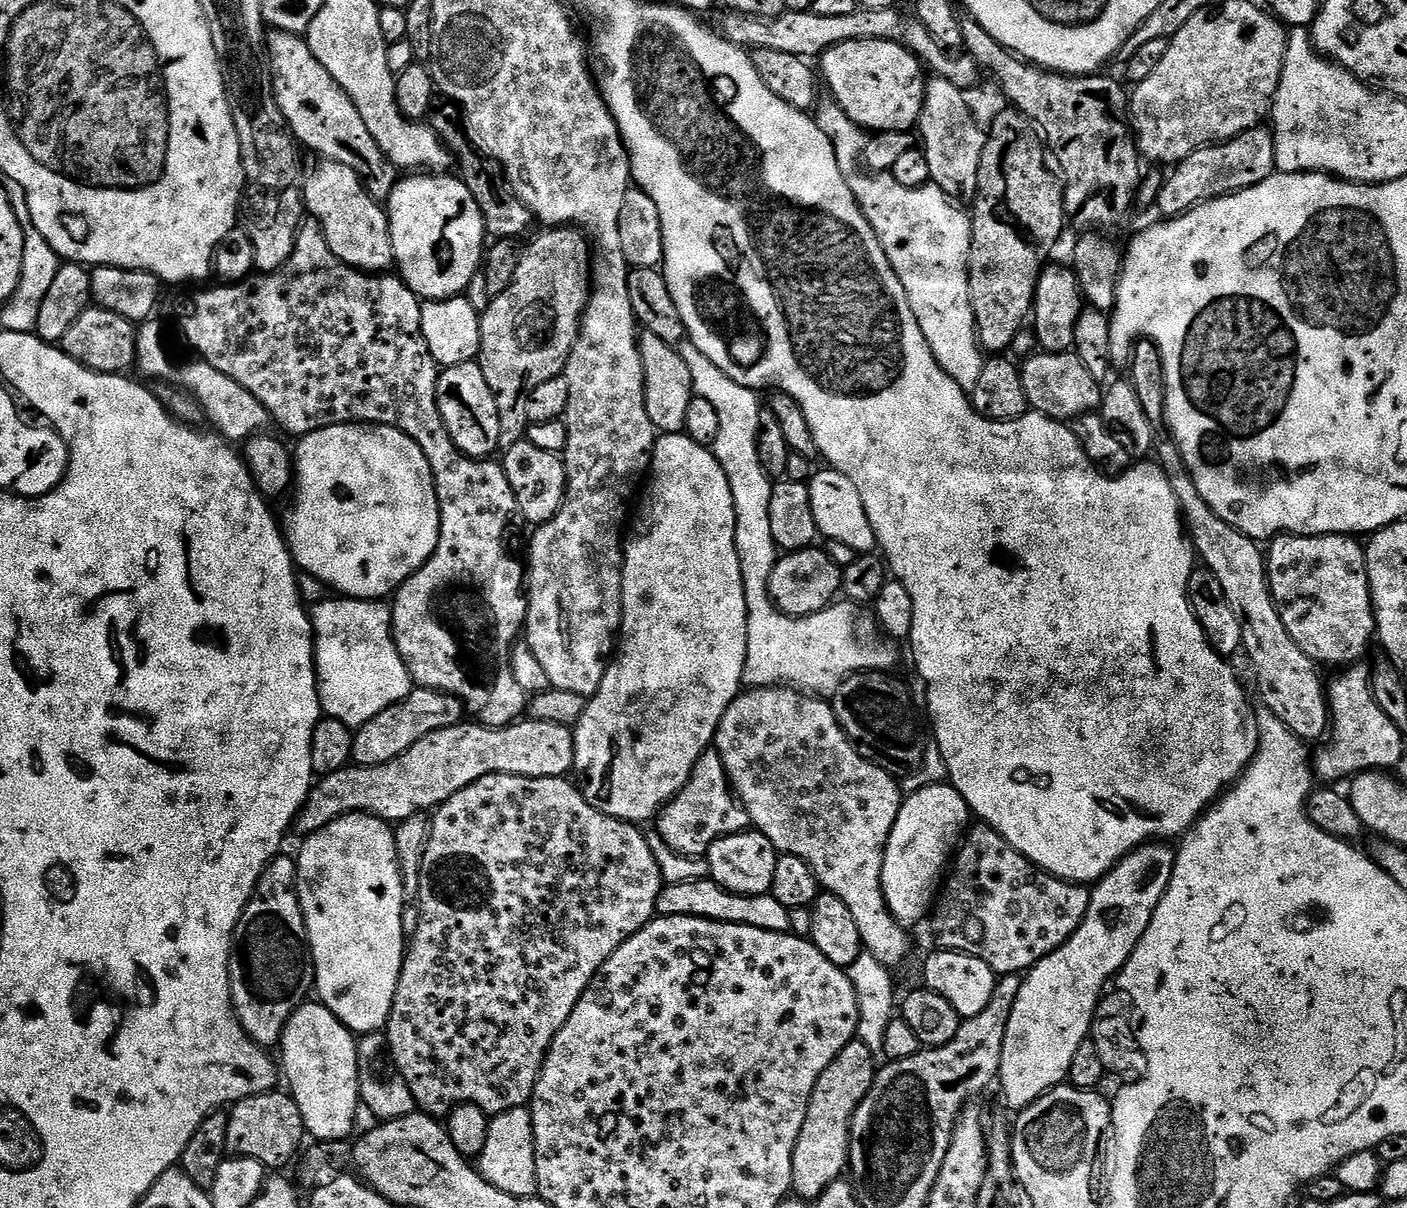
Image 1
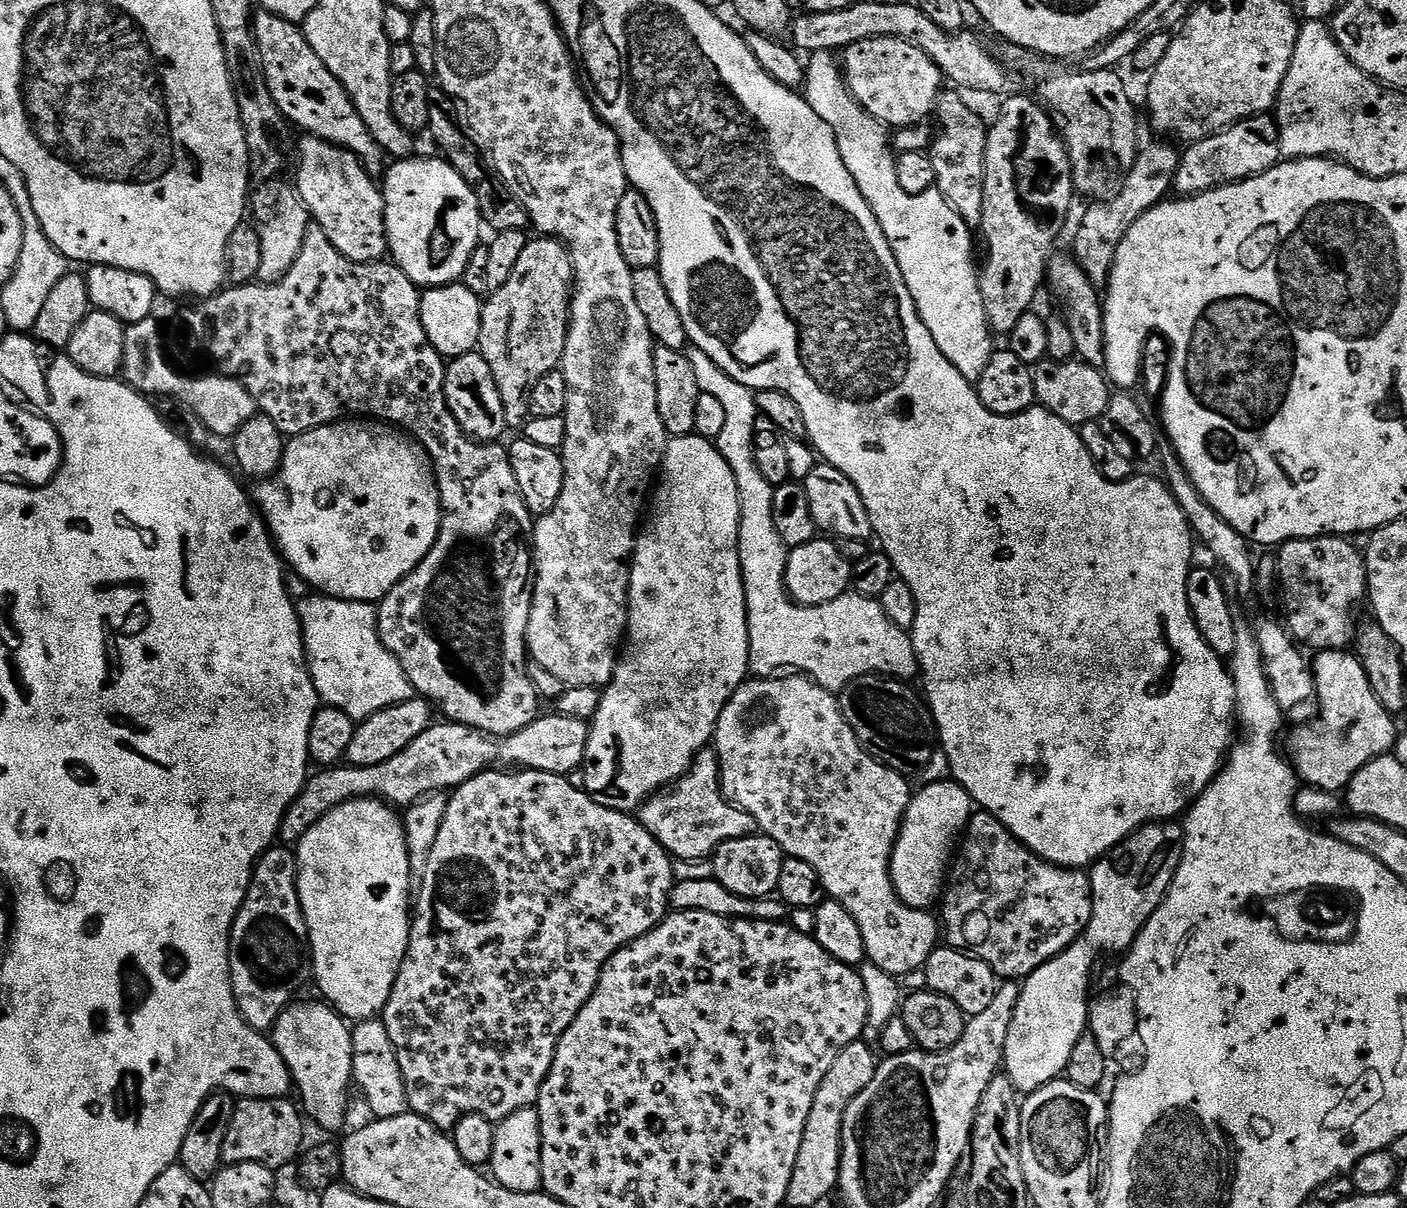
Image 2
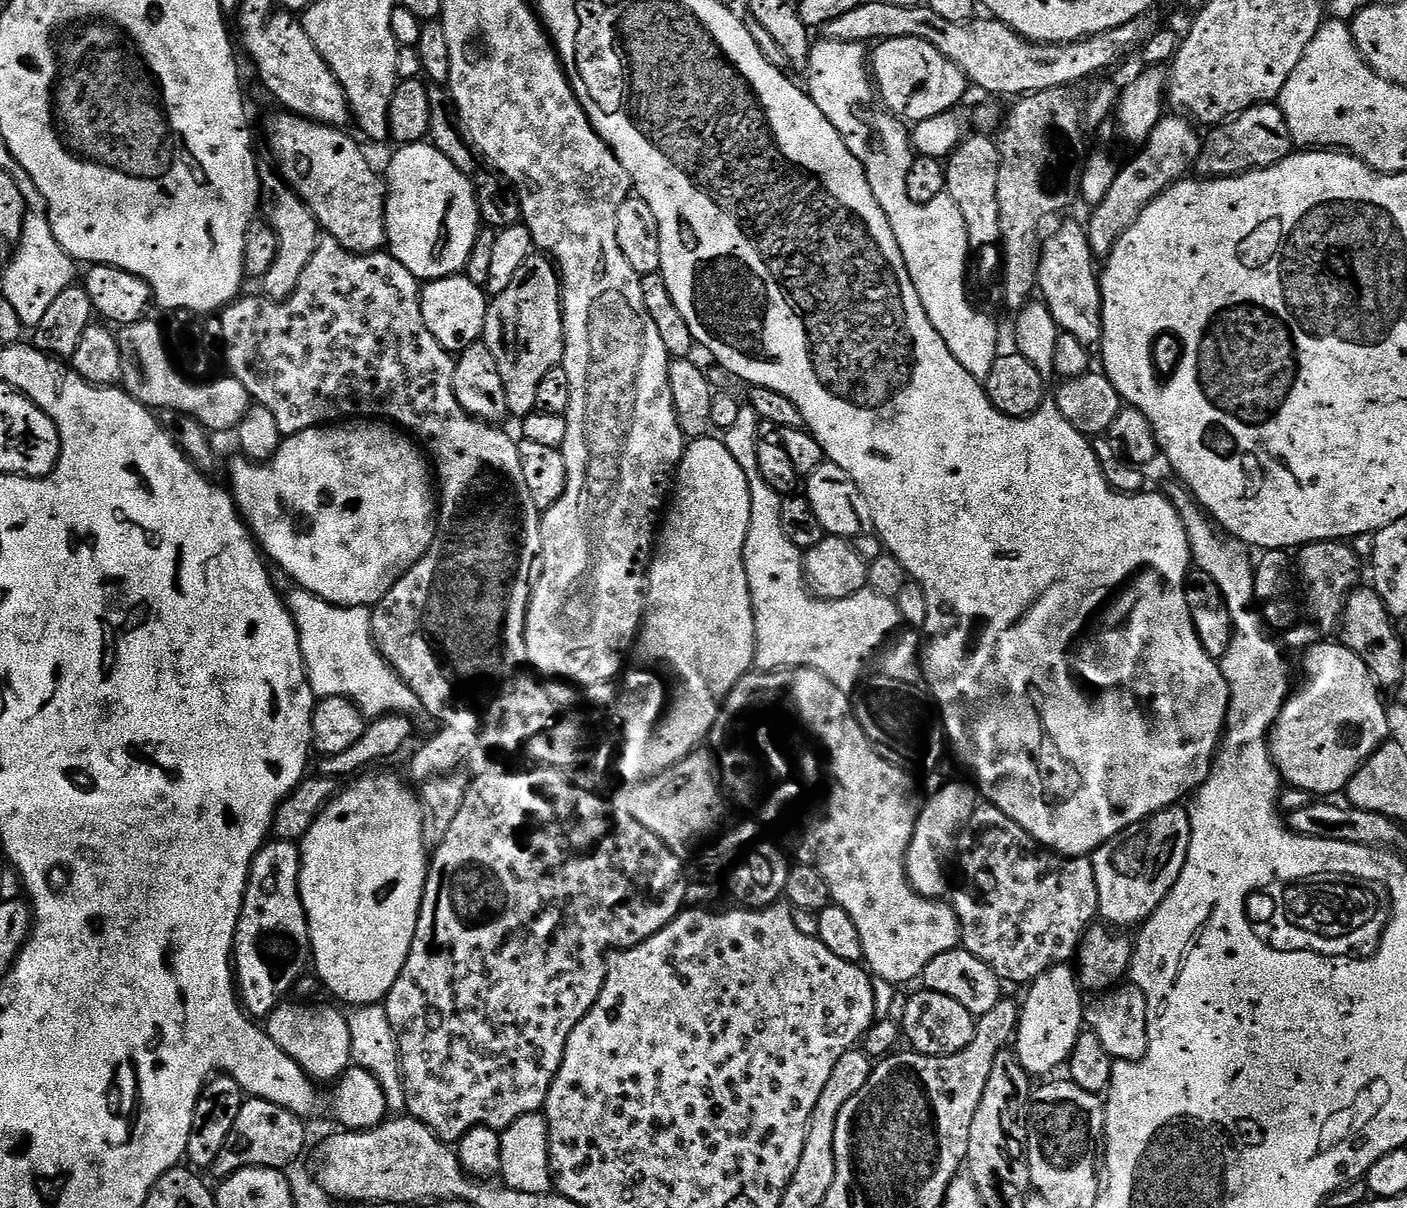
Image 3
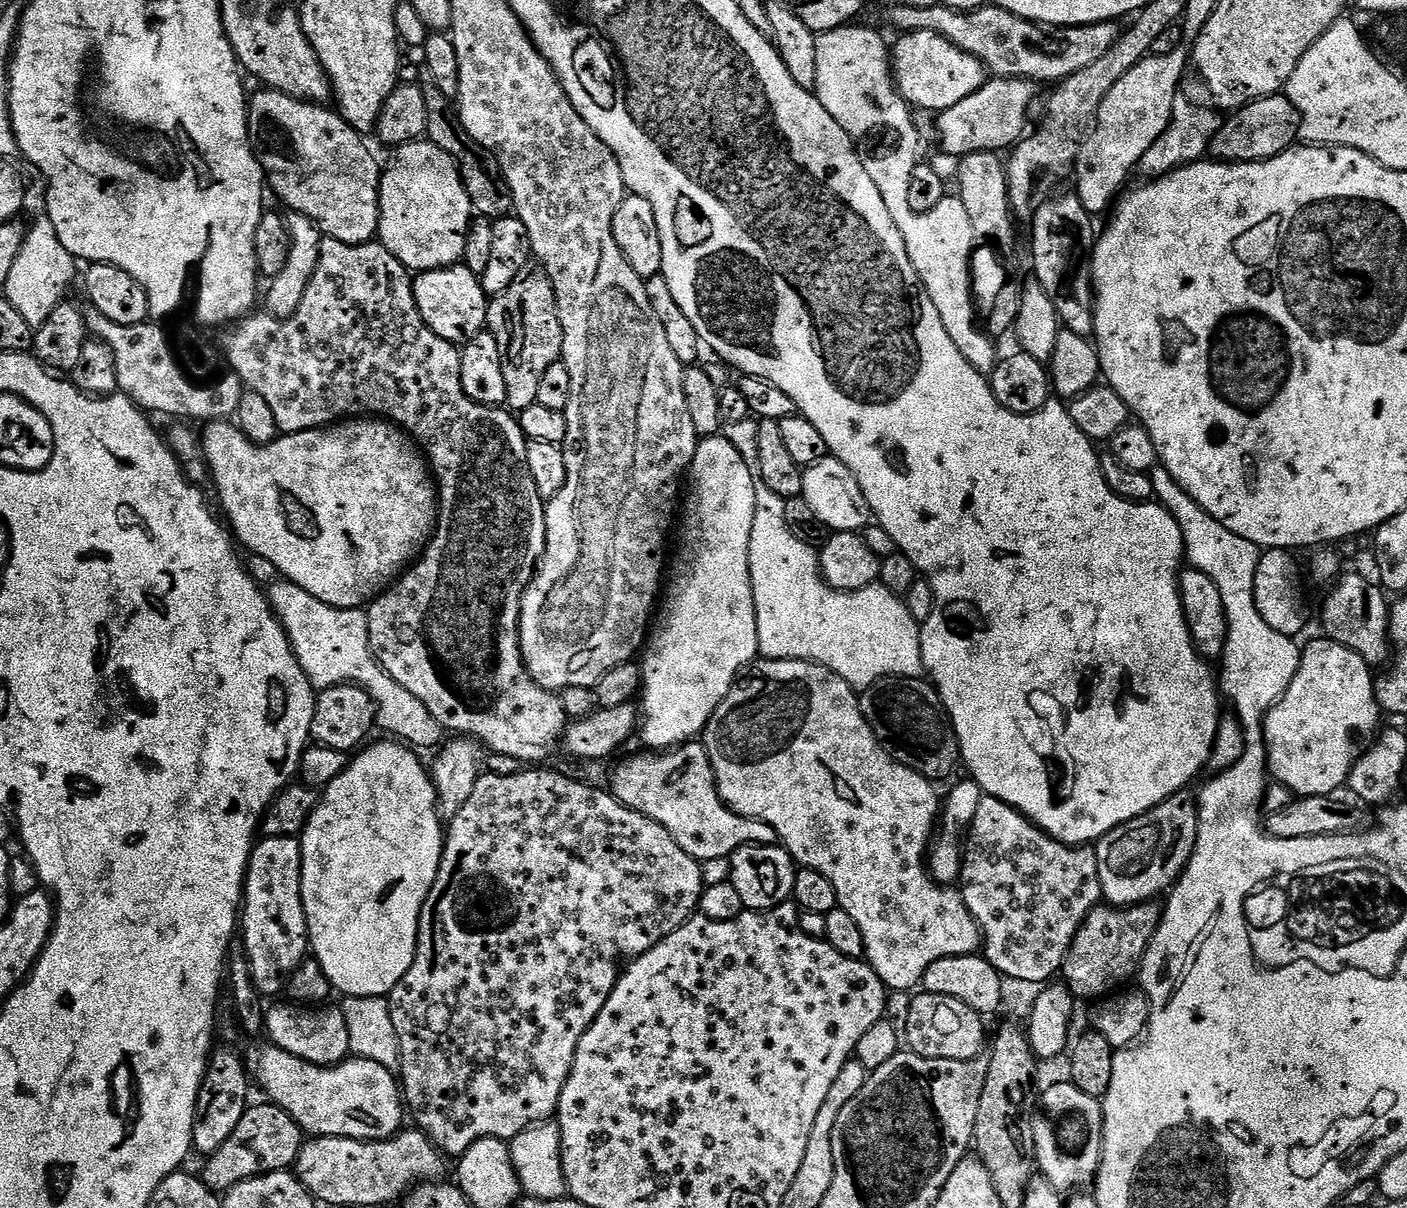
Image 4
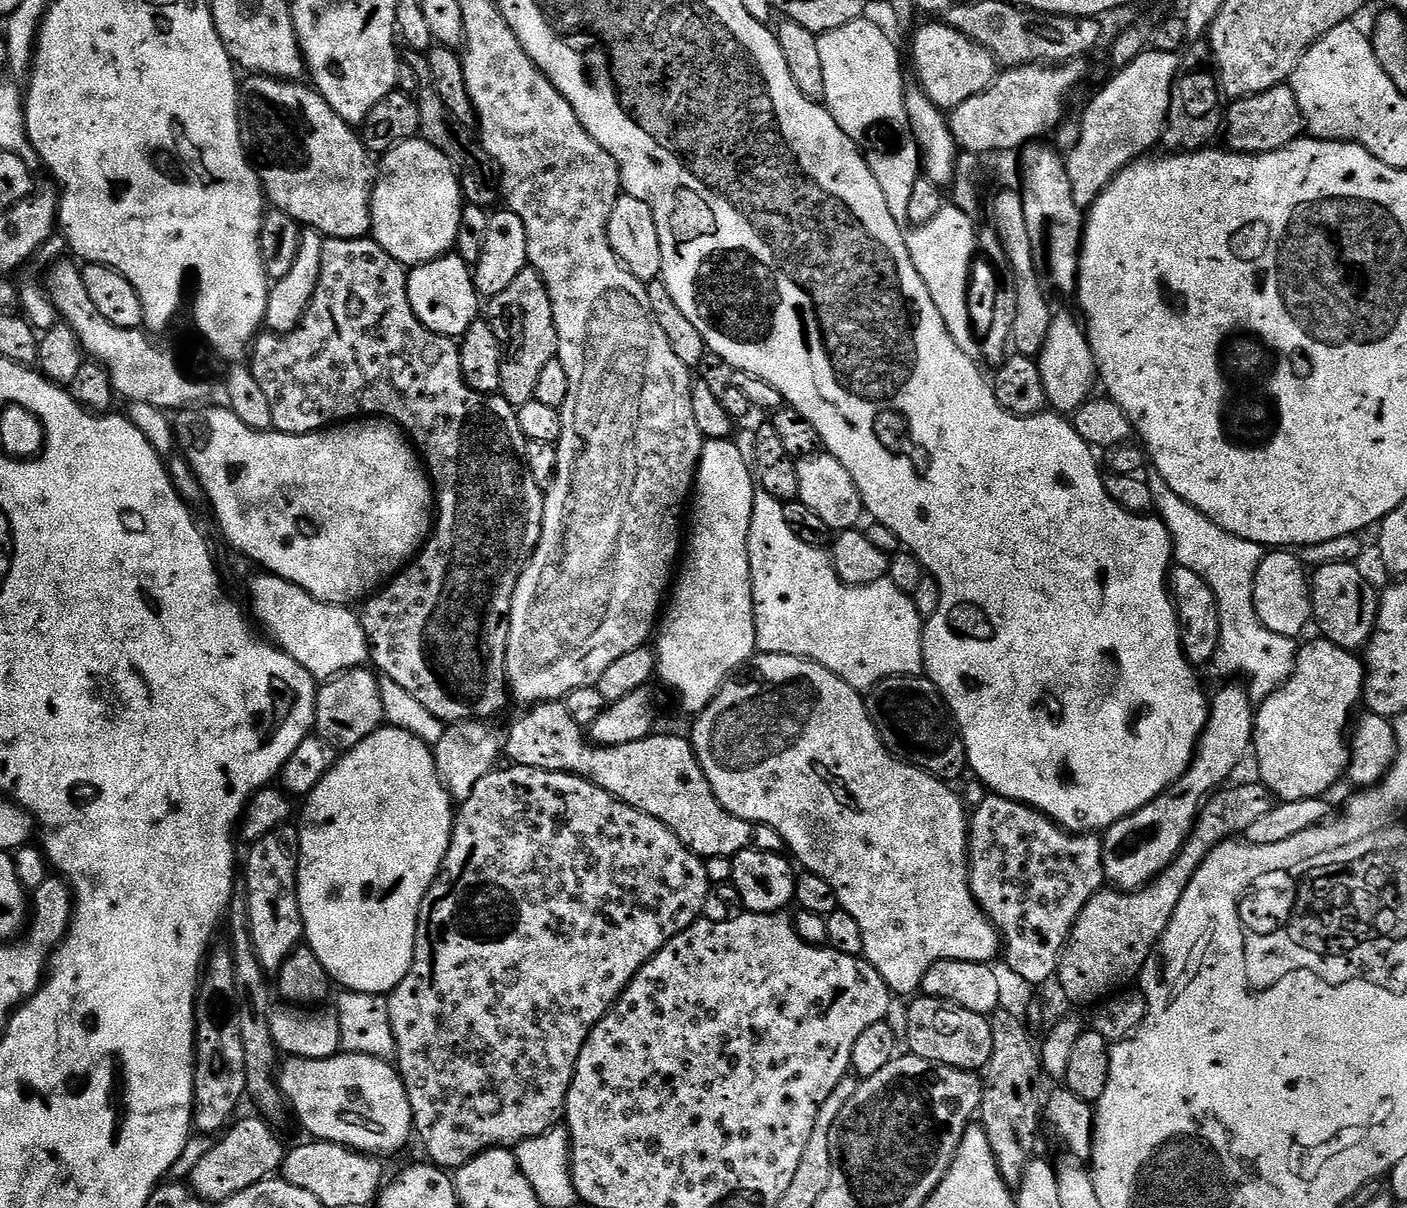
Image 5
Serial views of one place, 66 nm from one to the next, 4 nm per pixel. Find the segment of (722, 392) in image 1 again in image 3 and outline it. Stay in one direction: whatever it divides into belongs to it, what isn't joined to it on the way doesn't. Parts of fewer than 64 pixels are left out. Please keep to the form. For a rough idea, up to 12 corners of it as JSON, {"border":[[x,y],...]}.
{"border":[[761,419],[723,433],[750,488],[744,569],[761,672],[813,668],[851,693],[919,685],[893,597],[820,600],[758,474]]}

